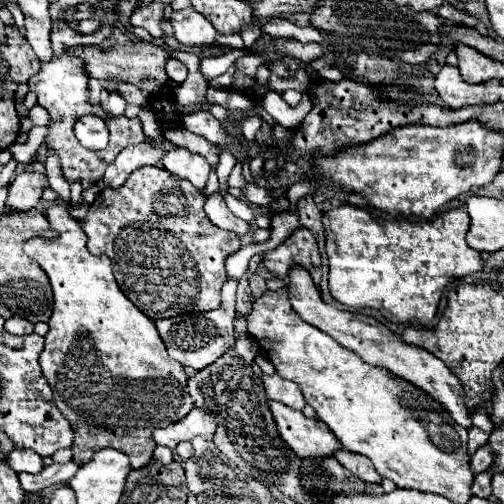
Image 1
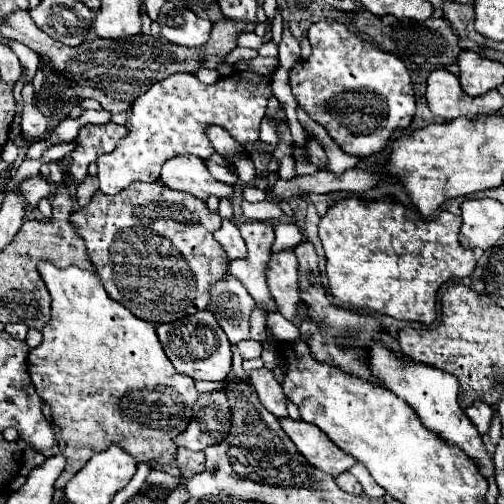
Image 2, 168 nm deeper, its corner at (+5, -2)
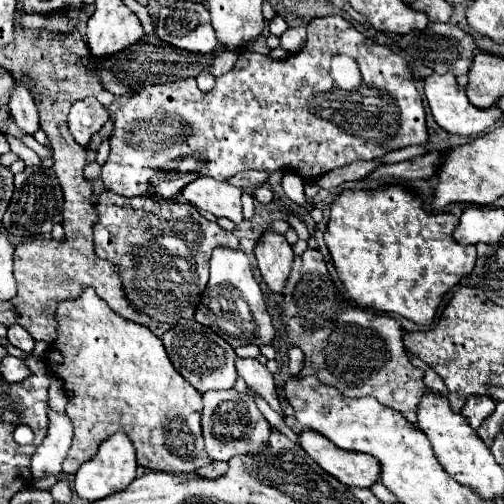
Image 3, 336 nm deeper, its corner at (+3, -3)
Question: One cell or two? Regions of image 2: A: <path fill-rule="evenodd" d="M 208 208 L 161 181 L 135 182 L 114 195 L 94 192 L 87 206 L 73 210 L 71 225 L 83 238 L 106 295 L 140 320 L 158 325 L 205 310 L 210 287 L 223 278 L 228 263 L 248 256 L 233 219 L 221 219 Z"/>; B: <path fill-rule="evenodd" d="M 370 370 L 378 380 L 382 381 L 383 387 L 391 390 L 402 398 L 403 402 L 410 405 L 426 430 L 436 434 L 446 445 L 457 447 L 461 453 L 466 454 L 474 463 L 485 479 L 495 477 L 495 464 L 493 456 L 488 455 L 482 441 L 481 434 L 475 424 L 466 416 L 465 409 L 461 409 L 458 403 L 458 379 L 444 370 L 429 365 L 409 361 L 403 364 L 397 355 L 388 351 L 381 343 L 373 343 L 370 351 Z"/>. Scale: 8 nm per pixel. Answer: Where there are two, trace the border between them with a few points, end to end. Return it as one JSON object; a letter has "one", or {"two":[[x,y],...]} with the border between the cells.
{"A":{"two":[[222,219],[220,227],[213,234],[213,238],[221,247],[227,263]]},"B":"one"}

